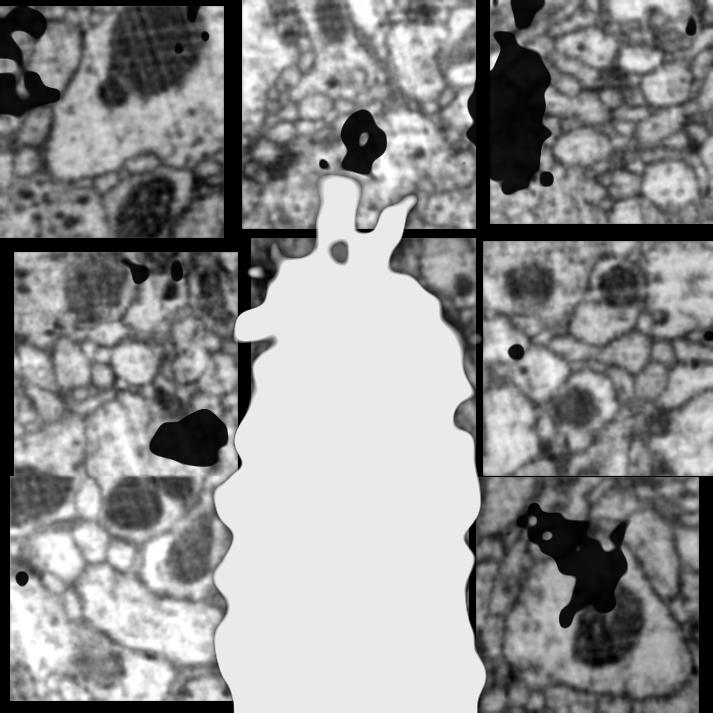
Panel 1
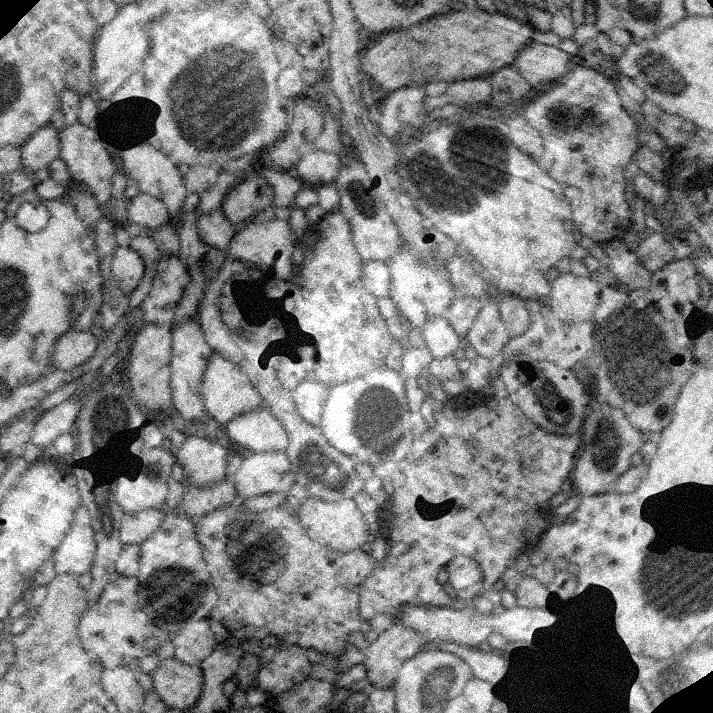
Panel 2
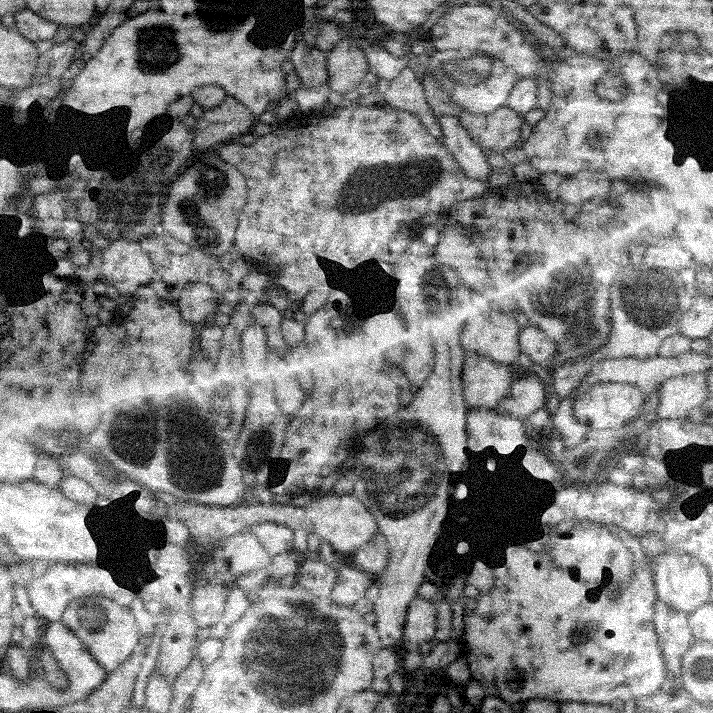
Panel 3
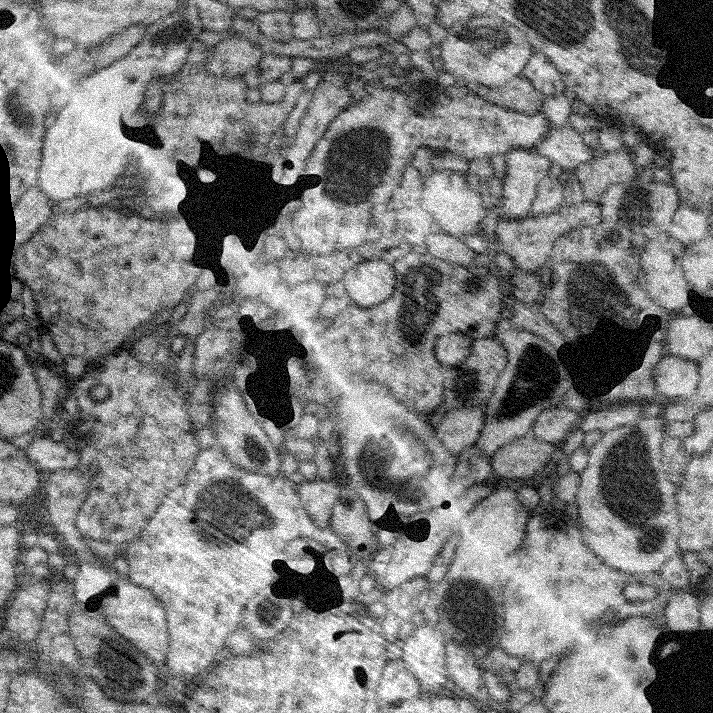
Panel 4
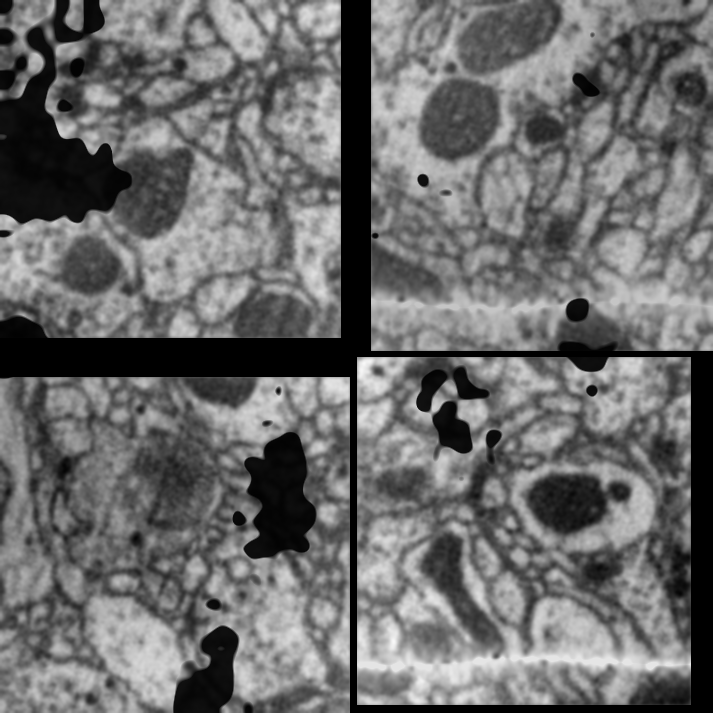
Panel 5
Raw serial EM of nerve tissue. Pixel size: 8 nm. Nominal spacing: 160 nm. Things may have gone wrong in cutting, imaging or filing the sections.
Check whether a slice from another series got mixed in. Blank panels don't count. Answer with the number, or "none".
none

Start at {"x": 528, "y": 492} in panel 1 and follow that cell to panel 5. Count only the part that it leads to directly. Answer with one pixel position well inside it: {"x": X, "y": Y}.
{"x": 509, "y": 593}

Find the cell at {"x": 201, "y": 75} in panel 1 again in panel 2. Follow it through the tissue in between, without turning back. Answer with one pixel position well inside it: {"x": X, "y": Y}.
{"x": 655, "y": 565}

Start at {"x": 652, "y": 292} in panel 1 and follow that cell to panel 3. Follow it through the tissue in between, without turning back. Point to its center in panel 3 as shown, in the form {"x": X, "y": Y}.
{"x": 705, "y": 314}

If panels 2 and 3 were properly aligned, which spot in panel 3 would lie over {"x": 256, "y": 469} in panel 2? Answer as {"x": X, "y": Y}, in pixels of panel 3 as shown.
{"x": 505, "y": 337}

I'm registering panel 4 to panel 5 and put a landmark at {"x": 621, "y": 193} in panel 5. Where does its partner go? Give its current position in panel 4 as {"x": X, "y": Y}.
{"x": 504, "y": 177}

